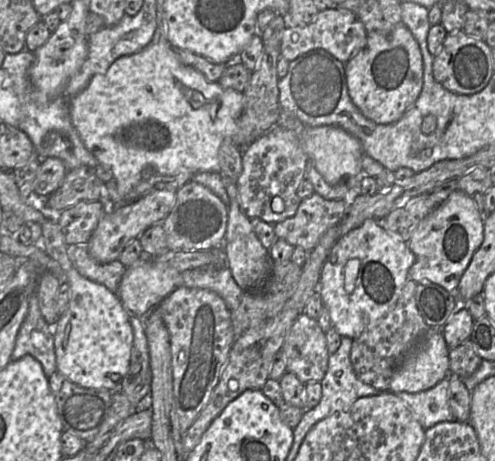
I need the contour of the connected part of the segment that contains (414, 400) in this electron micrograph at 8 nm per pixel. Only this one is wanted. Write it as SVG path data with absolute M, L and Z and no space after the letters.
M449 374L433 388L418 392L395 393L410 410L414 419L428 430L440 422L452 422L455 418L449 405Z

